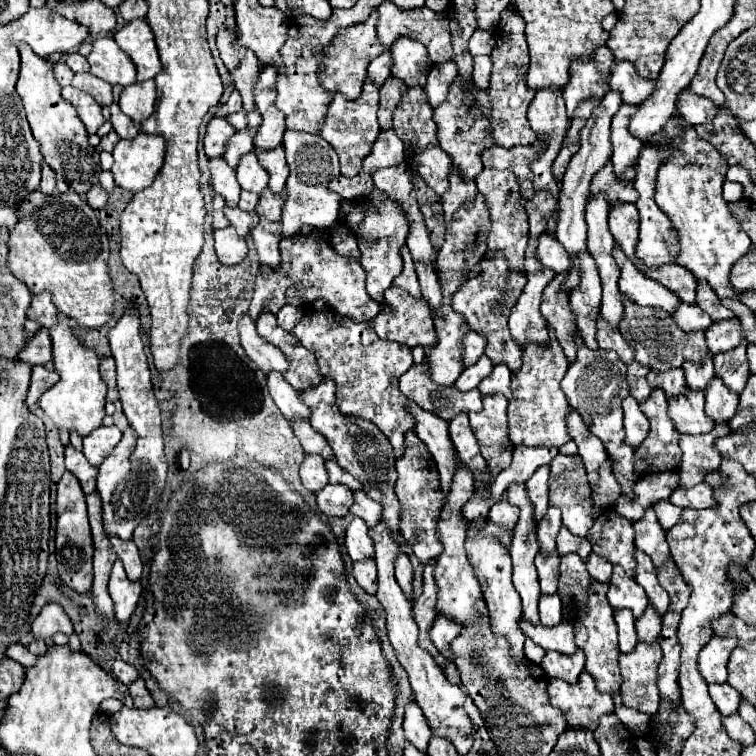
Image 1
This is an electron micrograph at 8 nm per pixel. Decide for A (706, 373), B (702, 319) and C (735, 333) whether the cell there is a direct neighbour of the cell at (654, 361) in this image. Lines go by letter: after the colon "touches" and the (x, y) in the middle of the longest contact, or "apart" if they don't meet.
A: touches (694, 362)
B: touches (685, 330)
C: touches (706, 342)

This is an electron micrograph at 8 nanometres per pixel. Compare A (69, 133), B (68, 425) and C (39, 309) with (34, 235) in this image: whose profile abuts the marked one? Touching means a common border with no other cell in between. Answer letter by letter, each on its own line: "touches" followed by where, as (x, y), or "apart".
A: touches (77, 193)
B: touches (67, 318)
C: touches (51, 299)

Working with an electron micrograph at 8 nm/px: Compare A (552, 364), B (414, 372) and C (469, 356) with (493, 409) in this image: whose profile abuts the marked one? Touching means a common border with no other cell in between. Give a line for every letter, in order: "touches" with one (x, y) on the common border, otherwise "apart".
A: touches (507, 425)
B: touches (481, 408)
C: apart

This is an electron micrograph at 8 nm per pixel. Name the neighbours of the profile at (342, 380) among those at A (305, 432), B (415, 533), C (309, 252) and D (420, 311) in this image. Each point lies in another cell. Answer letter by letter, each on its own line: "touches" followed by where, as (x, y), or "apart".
A: apart
B: touches (404, 443)
C: touches (347, 316)
D: touches (387, 338)

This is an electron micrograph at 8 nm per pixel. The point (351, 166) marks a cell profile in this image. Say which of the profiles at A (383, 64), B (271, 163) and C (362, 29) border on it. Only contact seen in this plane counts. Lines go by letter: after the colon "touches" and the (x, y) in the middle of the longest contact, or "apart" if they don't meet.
A: touches (373, 82)
B: apart
C: touches (355, 98)

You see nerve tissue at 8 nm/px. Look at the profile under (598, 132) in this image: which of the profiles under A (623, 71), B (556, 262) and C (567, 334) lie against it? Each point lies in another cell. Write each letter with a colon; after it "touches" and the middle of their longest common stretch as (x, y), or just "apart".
A: touches (619, 94)
B: touches (566, 251)
C: touches (562, 283)

